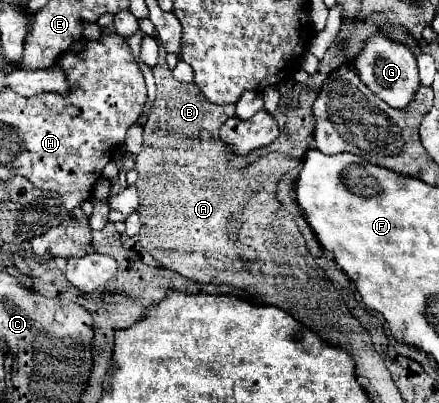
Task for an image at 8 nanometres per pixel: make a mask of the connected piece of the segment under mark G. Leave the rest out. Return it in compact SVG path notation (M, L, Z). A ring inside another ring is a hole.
M375 31L373 37L367 41L367 47L355 61L355 67L359 69L361 81L367 87L371 87L371 91L379 99L383 99L389 107L395 107L395 109L407 107L419 89L419 75L417 75L417 63L413 53L405 45L387 39L387 35L379 31Z

